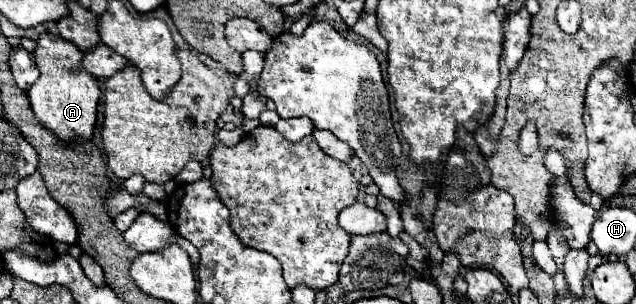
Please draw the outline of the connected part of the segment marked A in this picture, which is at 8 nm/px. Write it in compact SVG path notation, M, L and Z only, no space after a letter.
M40 34L40 38L36 40L34 62L40 70L40 80L36 80L36 84L28 90L30 106L36 118L42 120L42 124L56 136L62 136L62 140L90 140L96 124L100 86L98 80L82 68L82 56L84 52L72 42L66 42L62 36Z

